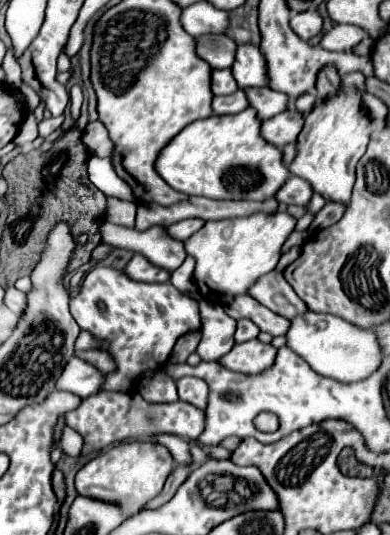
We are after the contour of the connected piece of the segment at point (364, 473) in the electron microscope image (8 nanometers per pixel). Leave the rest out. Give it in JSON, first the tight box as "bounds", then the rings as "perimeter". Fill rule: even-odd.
{"bounds":[338,449,372,477],"perimeter":[[[344,449],[340,455],[338,455],[338,467],[344,475],[354,475],[354,477],[370,477],[372,475],[372,469],[368,469],[366,465],[358,463],[354,453],[350,449]]]}

